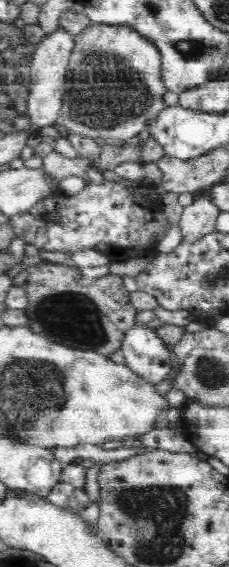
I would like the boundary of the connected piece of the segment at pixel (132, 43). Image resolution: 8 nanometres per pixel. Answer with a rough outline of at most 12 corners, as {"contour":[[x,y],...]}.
{"contour":[[73,37],[59,123],[125,144],[166,107],[156,41]]}

